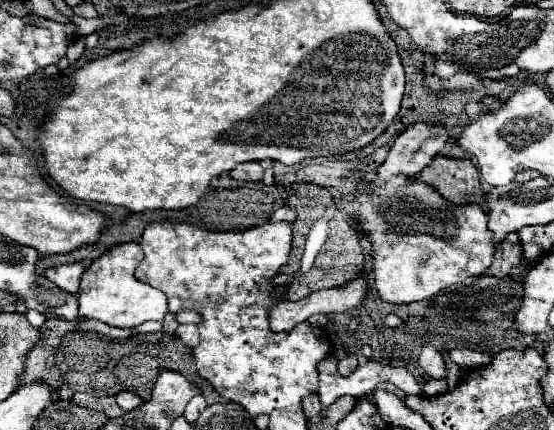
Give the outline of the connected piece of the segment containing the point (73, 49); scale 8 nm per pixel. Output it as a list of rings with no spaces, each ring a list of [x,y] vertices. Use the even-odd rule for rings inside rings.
[[[80,36],[70,43],[66,55],[70,65],[75,65],[75,63],[83,54],[85,49],[85,40],[83,39],[85,39],[85,37]]]

